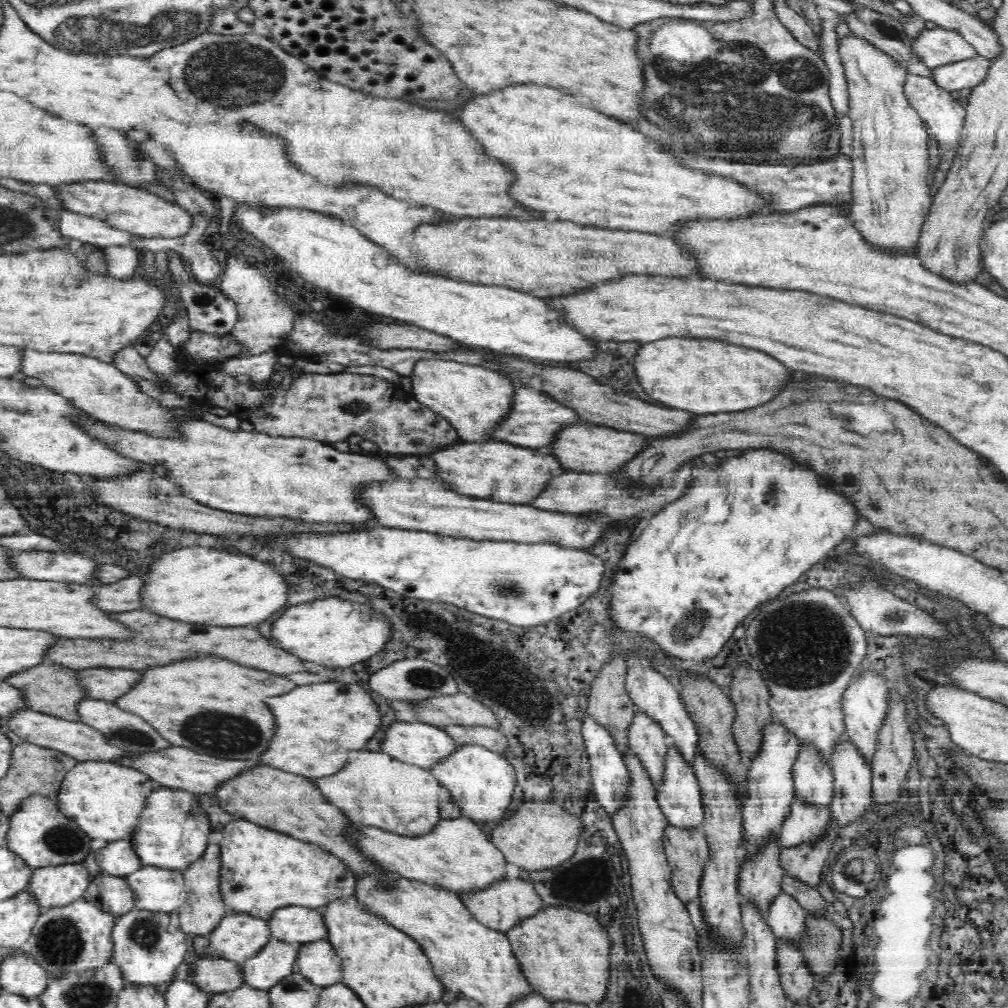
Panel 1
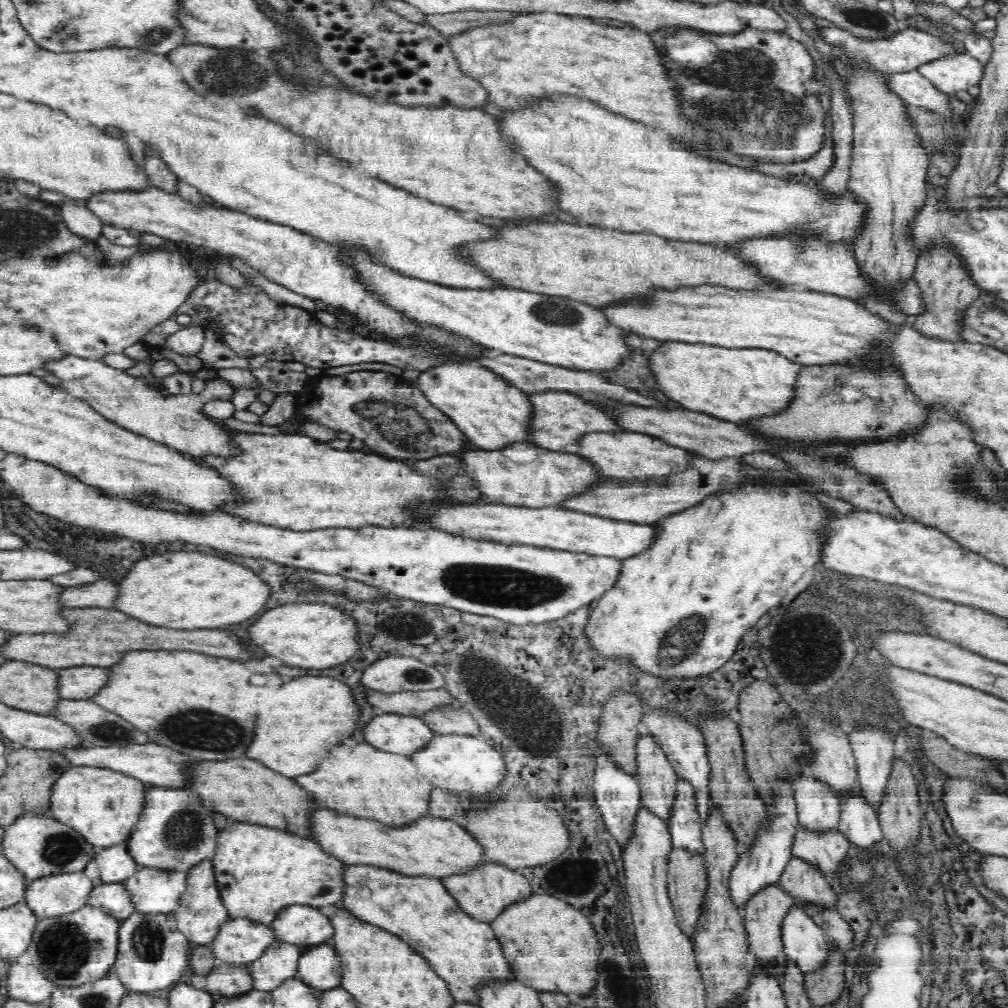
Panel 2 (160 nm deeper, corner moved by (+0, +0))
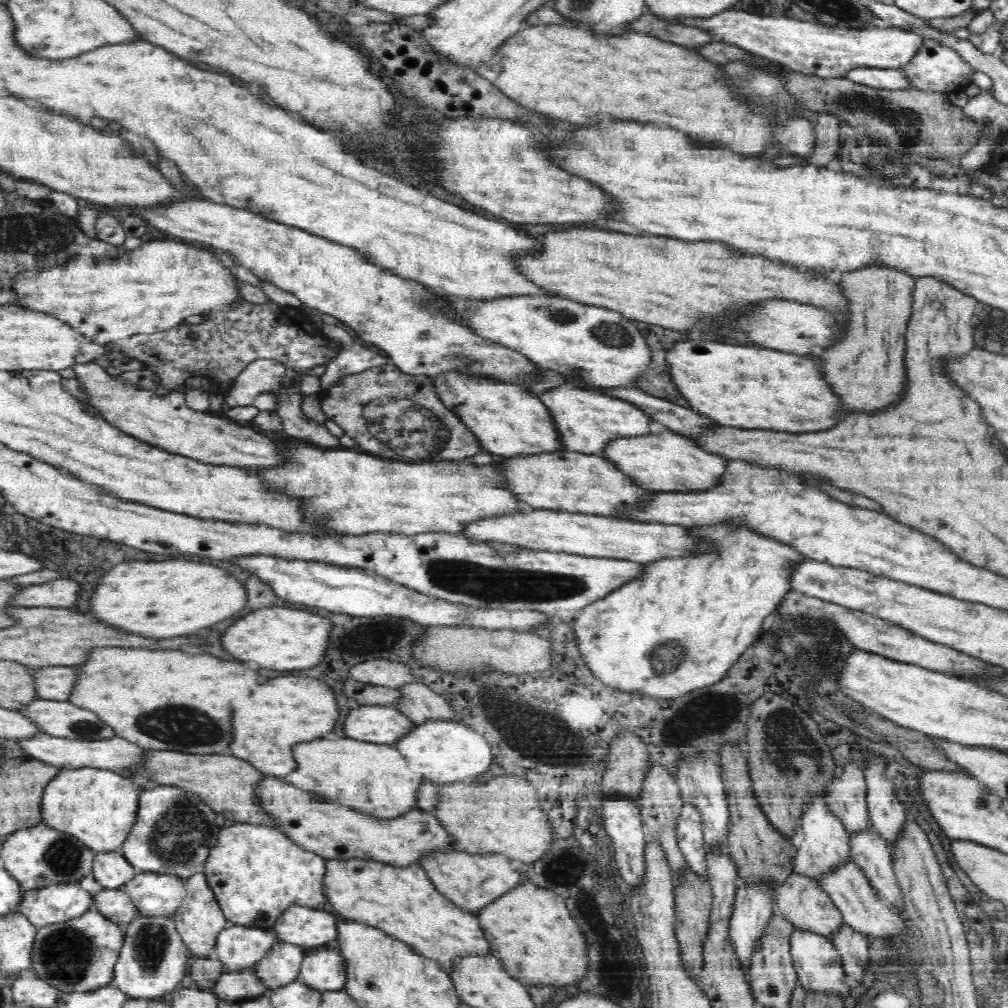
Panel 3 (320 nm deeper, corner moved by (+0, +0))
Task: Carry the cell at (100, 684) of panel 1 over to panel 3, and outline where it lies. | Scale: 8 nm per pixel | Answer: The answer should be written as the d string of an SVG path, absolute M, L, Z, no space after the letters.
M78 666L44 667L36 669L42 699L69 700L81 679Z

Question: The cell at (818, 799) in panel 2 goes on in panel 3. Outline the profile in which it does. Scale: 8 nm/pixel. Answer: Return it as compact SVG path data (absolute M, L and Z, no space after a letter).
M812 796L804 806L799 818L802 827L802 843L795 849L793 856L793 871L804 871L812 878L818 879L818 872L844 860L849 856L848 831L845 824L834 812L830 811L822 796Z

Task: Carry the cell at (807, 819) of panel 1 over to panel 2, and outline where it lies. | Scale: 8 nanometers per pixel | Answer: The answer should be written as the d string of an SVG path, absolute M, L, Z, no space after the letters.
M798 824L790 838L791 855L806 859L812 864L818 864L828 876L835 876L834 872L840 870L841 863L846 860L850 841L837 828L810 828L805 824Z

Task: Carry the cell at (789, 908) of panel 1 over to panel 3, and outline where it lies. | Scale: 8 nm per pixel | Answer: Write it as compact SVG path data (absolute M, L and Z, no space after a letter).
M796 926L790 934L790 956L797 972L797 982L807 990L840 990L846 997L848 986L844 985L844 969L838 951L834 949L828 937L814 930Z

